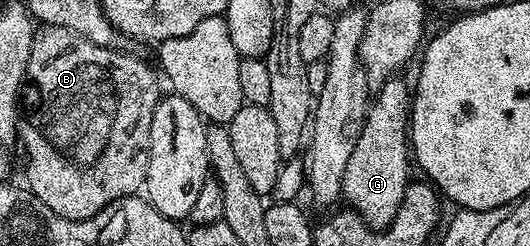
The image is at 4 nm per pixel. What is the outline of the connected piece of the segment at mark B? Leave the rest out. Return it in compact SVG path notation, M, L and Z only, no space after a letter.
M52 24L42 25L33 38L25 83L21 89L21 108L25 113L26 123L28 120L35 127L35 133L27 140L27 181L25 184L36 198L45 202L45 206L49 206L53 214L66 220L87 220L90 216L95 216L106 204L111 204L122 196L136 195L144 187L147 179L147 163L151 153L151 123L155 107L159 105L161 99L161 91L159 92L161 80L156 73L155 77L153 73L147 72L145 61L138 60L137 57L123 51L119 48L97 46L73 30Z

